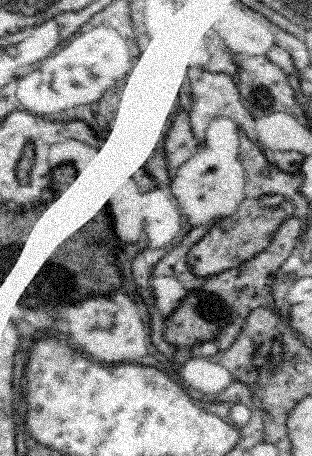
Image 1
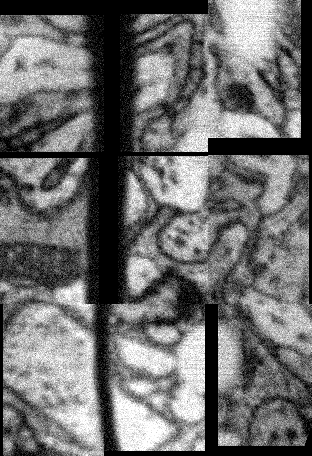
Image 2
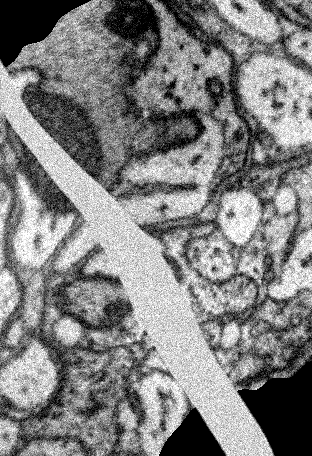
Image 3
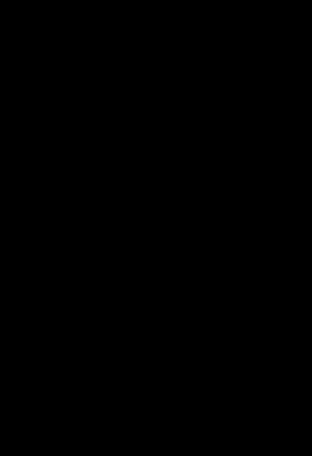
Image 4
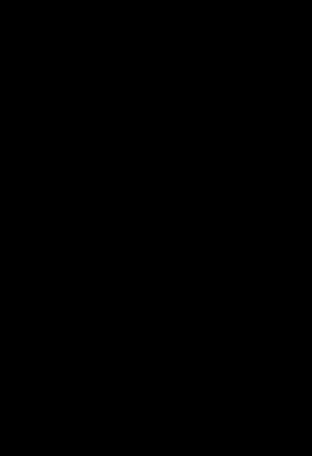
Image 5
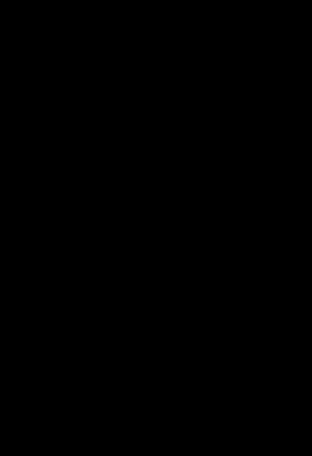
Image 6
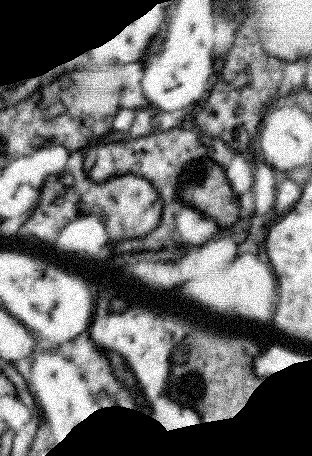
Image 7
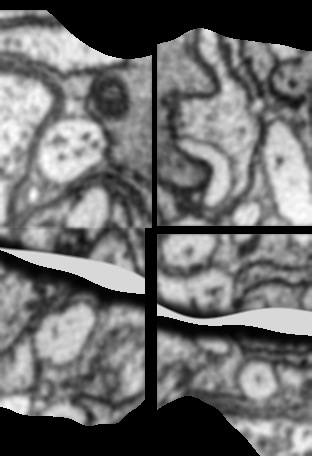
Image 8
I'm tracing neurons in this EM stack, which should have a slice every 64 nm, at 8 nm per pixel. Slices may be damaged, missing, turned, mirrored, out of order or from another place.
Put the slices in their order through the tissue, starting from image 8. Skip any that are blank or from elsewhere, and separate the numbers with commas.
8, 1, 2, 7, 3

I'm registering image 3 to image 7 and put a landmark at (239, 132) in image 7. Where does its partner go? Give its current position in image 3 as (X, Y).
(80, 365)

